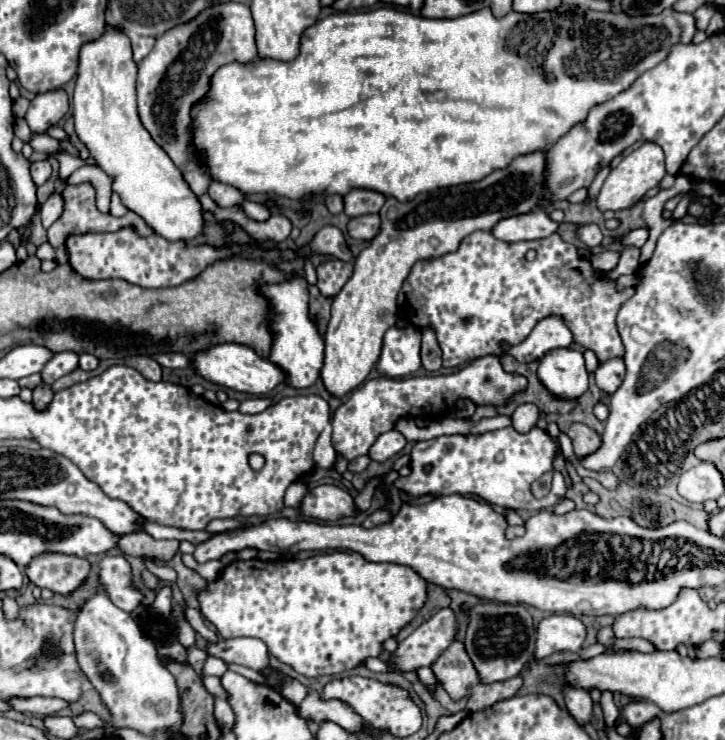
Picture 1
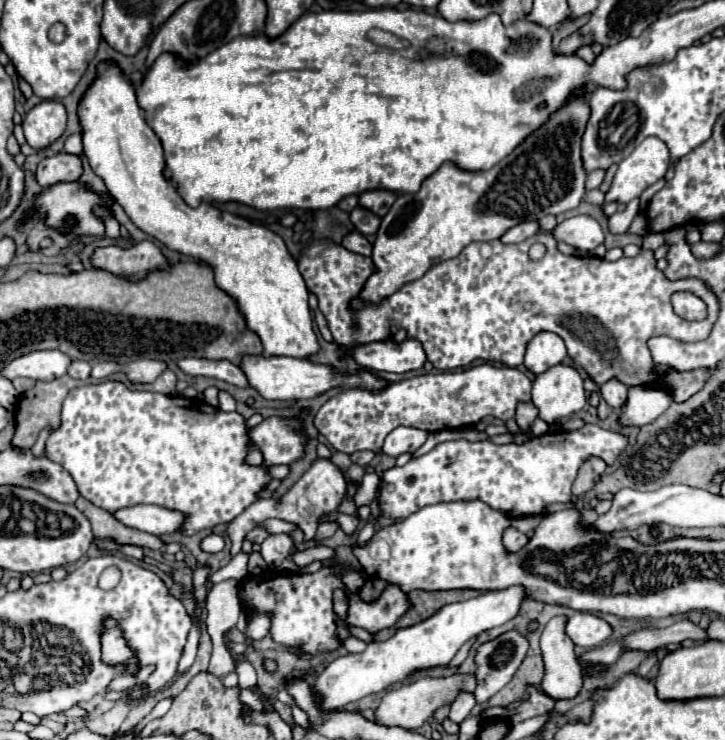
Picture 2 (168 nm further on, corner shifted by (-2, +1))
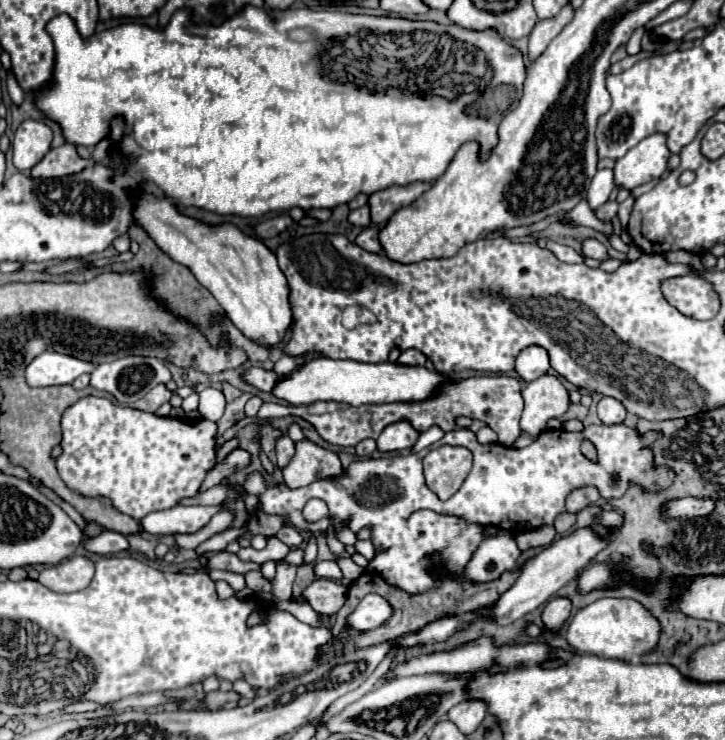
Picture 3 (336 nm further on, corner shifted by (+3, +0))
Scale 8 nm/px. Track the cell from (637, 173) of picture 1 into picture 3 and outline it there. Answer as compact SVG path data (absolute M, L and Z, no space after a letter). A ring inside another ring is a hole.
M655 133L645 137L641 143L637 143L629 153L621 159L617 159L613 167L615 185L619 189L635 189L637 185L649 183L653 179L659 179L667 169L669 149L665 143L663 133Z

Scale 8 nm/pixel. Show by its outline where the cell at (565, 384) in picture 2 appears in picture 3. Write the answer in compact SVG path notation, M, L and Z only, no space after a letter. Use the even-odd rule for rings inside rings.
M543 375L523 389L525 409L521 415L521 429L529 435L539 435L549 419L565 415L569 409L569 391L555 375Z

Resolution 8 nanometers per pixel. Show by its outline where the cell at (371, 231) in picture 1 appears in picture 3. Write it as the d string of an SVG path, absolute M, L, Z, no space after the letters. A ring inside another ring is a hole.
M365 205L365 207L359 207L359 209L351 211L349 213L349 223L357 225L357 227L369 227L369 223L371 223L371 219L369 219L369 207Z

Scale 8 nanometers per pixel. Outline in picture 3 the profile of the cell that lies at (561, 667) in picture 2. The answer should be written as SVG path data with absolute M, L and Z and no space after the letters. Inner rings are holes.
M557 597L551 599L543 609L543 623L549 631L561 631L571 615L571 601Z

